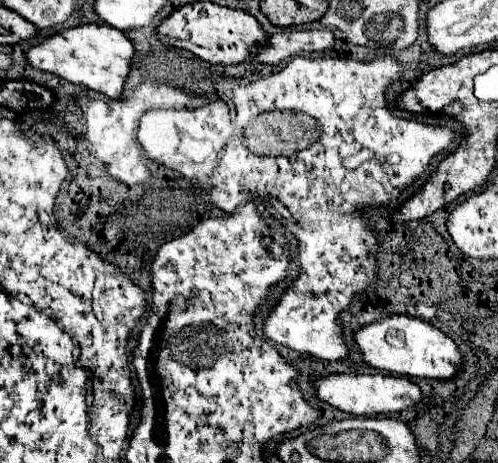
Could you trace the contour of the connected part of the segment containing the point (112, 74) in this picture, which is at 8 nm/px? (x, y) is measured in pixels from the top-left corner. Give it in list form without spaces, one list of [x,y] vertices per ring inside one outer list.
[[[100,22],[56,32],[26,52],[26,60],[32,68],[42,72],[52,72],[72,84],[88,86],[110,98],[122,96],[122,86],[130,72],[132,56],[134,56],[134,46],[124,36],[124,32]]]

